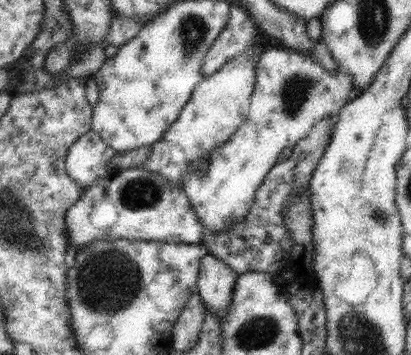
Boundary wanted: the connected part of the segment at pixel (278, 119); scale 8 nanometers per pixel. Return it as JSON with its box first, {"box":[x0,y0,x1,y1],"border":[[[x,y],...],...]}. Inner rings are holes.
{"box":[184,49,353,231],"border":[[[267,49],[257,59],[255,68],[255,85],[251,94],[250,108],[247,119],[243,125],[216,151],[208,155],[206,165],[196,171],[198,167],[190,167],[188,173],[184,173],[185,196],[189,198],[198,220],[205,231],[224,231],[230,227],[229,223],[241,221],[248,215],[250,207],[255,200],[255,193],[261,182],[265,179],[269,170],[280,160],[279,155],[285,147],[293,147],[297,141],[309,131],[317,120],[323,116],[336,117],[341,106],[348,100],[347,95],[353,92],[352,75],[338,65],[336,70],[328,72],[315,61],[313,54],[289,51],[289,49]]]}

